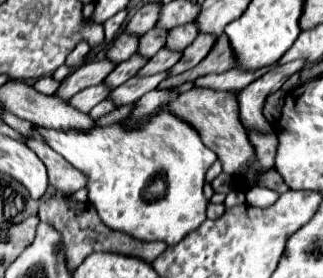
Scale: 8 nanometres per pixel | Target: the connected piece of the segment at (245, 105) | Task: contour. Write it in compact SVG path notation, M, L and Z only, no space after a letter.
M292 61L286 65L276 65L256 81L252 81L248 87L238 91L238 107L240 107L240 123L246 131L258 131L268 133L272 125L264 119L262 107L266 103L266 97L270 93L276 93L282 83L296 71L304 67L304 61Z

